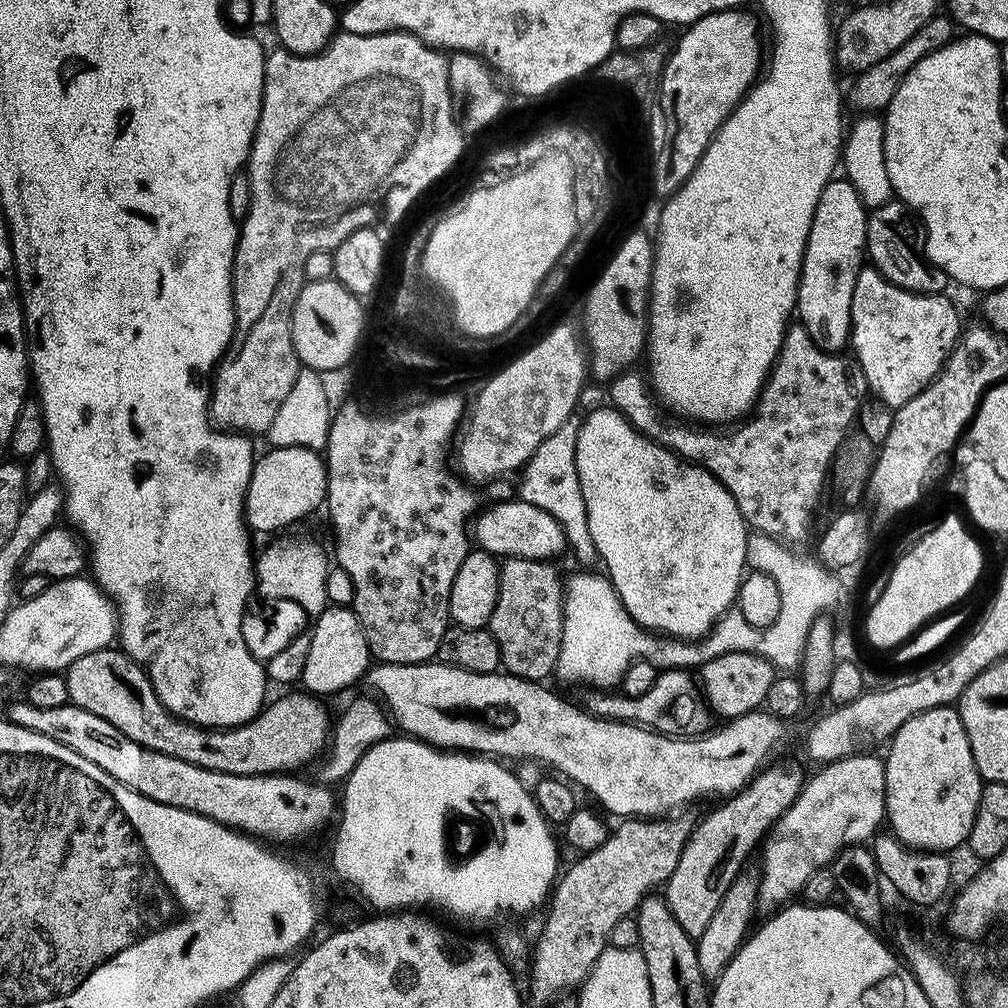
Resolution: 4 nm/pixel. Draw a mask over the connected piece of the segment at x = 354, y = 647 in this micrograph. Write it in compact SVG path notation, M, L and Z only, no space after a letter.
M329 606L315 617L312 633L307 637L310 654L306 654L302 684L309 693L325 698L331 692L340 692L351 684L365 679L370 667L368 638L356 613L348 606Z

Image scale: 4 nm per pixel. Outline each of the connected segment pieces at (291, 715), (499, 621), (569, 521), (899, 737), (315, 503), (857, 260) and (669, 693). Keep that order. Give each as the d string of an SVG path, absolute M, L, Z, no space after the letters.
M116 646L99 648L90 654L82 654L82 658L69 664L64 681L68 687L68 699L82 710L90 710L90 714L98 714L110 722L110 726L118 726L126 738L138 742L138 746L161 752L167 756L182 758L182 762L190 762L199 768L238 774L239 776L270 776L273 774L292 774L298 769L307 769L313 762L323 757L330 744L330 720L328 712L321 701L307 691L292 692L289 696L280 696L276 701L260 709L260 712L236 728L213 728L211 730L188 723L187 720L177 720L172 713L164 709L164 703L152 689L152 681L148 679L147 671L135 660L128 657L127 652Z
M505 559L500 564L498 602L487 629L500 647L500 662L509 676L547 681L560 657L564 629L565 581L555 563L546 560Z
M573 414L557 431L548 435L538 446L538 450L528 460L523 469L522 482L518 484L519 497L548 511L564 528L570 554L576 558L579 567L590 568L599 561L597 547L594 546L588 526L585 499L582 497L582 486L578 479L577 440L581 428L581 417Z
M955 707L935 708L934 710L926 710L922 714L914 714L914 718L910 718L906 722L902 722L902 726L893 736L890 737L890 745L888 756L884 760L885 766L885 810L886 824L890 826L891 835L898 837L901 842L908 848L918 848L921 852L942 852L951 853L951 848L956 848L965 843L970 834L970 826L974 826L974 814L978 810L978 802L980 801L980 790L982 781L980 779L980 771L976 768L974 762L974 754L970 750L970 738L966 738L966 726L962 726L962 718L959 711Z
M271 447L267 449L267 453L260 459L260 457L253 463L250 482L247 484L247 493L244 495L244 518L245 523L251 531L258 532L274 532L286 526L290 526L302 519L304 516L316 511L319 507L323 507L328 493L328 469L327 463L323 455L316 450L309 449L308 447Z
M833 178L822 190L808 241L800 264L800 285L796 288L796 312L799 323L819 348L840 352L852 334L854 286L866 260L866 230L869 209L864 207L858 190L847 178Z
M683 668L663 669L657 675L654 686L650 686L650 690L646 690L646 694L641 696L625 696L616 690L592 690L589 693L589 696L582 701L582 704L593 716L601 716L604 720L621 720L627 724L641 724L643 728L650 728L654 732L683 734L685 737L691 738L709 731L711 724L708 723L714 720L713 713L698 687L693 673Z

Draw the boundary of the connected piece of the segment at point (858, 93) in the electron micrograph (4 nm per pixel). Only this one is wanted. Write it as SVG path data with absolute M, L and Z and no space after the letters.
M938 14L934 18L930 18L930 22L926 22L926 26L921 26L909 40L902 42L902 46L898 46L898 50L894 50L894 54L886 54L886 58L874 62L874 66L870 66L853 79L856 81L853 82L852 89L849 92L847 89L846 92L847 103L849 100L860 114L883 113L887 109L888 103L894 98L894 94L898 94L898 86L902 86L906 74L910 74L910 70L914 70L914 66L918 66L918 62L922 62L922 58L934 54L934 50L942 50L942 46L957 39L957 36L958 28L951 15Z

